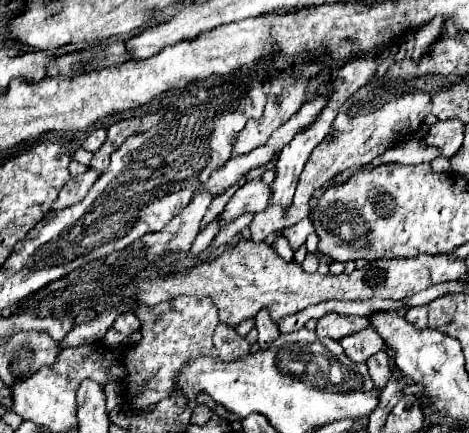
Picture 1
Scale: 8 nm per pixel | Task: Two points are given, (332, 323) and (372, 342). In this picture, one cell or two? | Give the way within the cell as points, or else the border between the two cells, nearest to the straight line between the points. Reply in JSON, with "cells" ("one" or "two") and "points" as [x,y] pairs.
{"cells":"two","points":[[339,340],[342,340],[344,337],[349,337],[353,334],[364,332],[369,326],[371,326]]}

